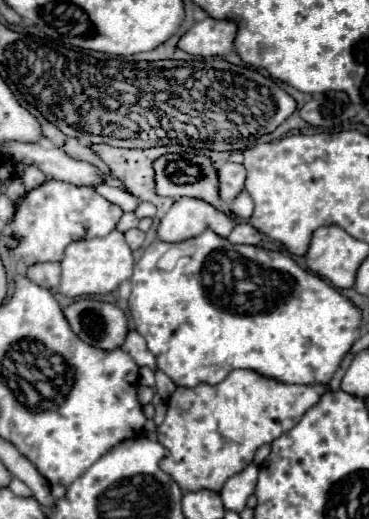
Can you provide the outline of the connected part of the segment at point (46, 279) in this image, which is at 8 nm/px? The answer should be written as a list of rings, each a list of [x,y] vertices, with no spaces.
[[[58,262],[36,264],[28,270],[28,278],[42,288],[54,288],[60,282],[60,264]]]

